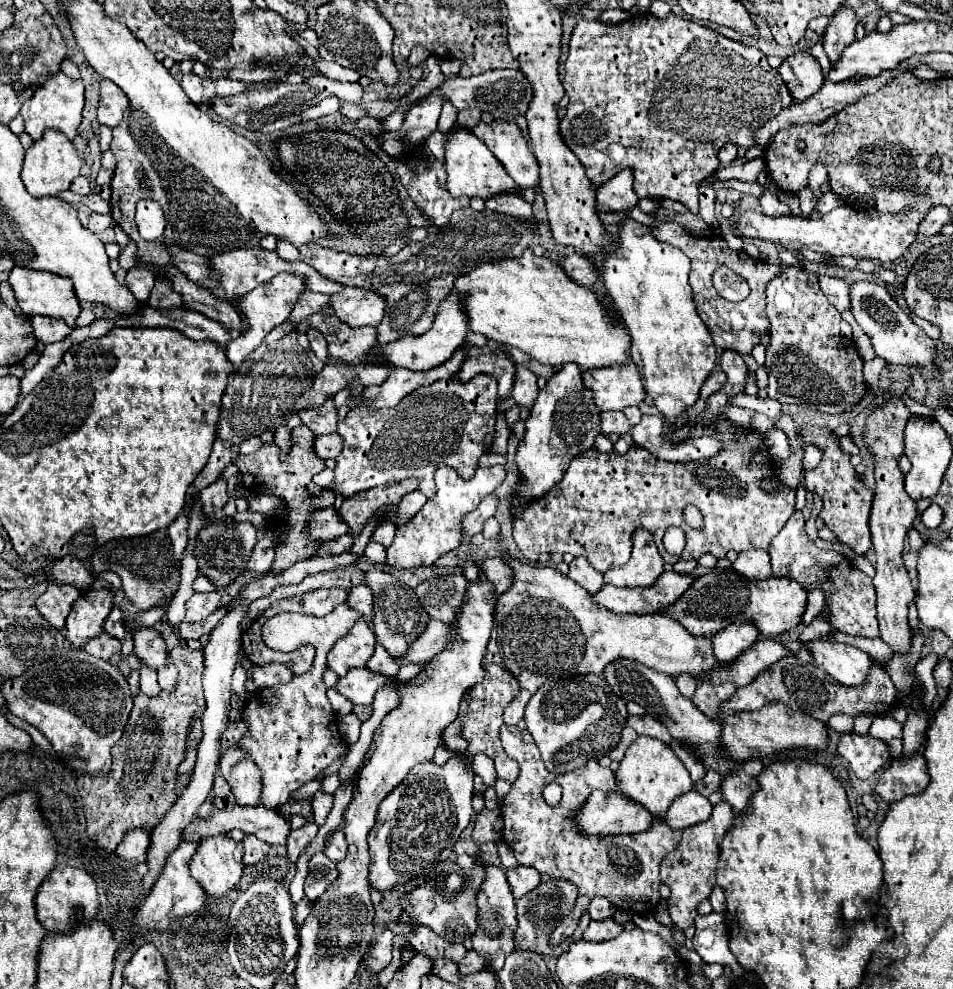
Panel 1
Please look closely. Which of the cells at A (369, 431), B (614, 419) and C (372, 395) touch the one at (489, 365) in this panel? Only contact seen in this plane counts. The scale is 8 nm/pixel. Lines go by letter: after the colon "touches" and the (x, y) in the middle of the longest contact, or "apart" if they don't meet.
A: touches (479, 374)
B: apart
C: touches (460, 366)

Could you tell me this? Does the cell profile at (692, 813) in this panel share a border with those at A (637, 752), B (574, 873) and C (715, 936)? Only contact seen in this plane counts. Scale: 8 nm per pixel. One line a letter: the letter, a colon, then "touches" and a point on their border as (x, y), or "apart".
A: touches (675, 798)
B: touches (671, 826)
C: apart

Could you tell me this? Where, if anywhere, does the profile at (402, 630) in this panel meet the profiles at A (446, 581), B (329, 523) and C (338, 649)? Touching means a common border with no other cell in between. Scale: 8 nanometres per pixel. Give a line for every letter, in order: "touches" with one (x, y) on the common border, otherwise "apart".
A: touches (421, 604)
B: apart
C: touches (373, 632)

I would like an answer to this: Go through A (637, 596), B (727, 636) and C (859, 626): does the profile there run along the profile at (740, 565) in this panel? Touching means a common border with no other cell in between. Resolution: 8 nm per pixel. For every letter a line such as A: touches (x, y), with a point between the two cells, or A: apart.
A: apart
B: apart
C: touches (770, 562)

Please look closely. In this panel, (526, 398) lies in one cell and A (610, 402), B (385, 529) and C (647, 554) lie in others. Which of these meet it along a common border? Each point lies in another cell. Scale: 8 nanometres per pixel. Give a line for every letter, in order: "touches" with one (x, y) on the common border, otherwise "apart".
A: apart
B: apart
C: apart

